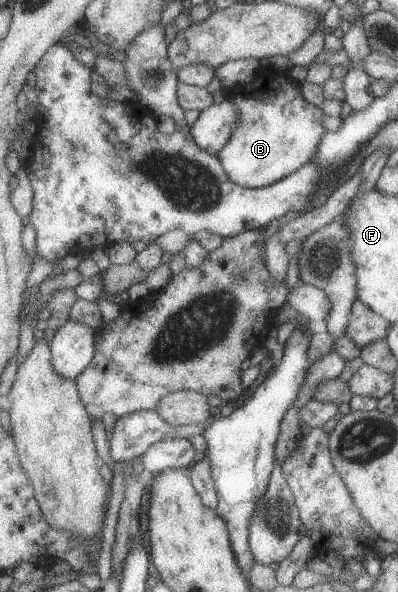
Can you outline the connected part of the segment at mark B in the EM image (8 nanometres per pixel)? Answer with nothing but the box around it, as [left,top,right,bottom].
[216,66,326,188]

